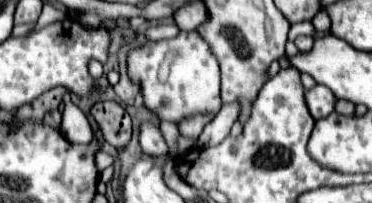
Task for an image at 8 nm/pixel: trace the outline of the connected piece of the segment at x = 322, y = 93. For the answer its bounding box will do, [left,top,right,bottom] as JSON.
[305,85,337,119]

